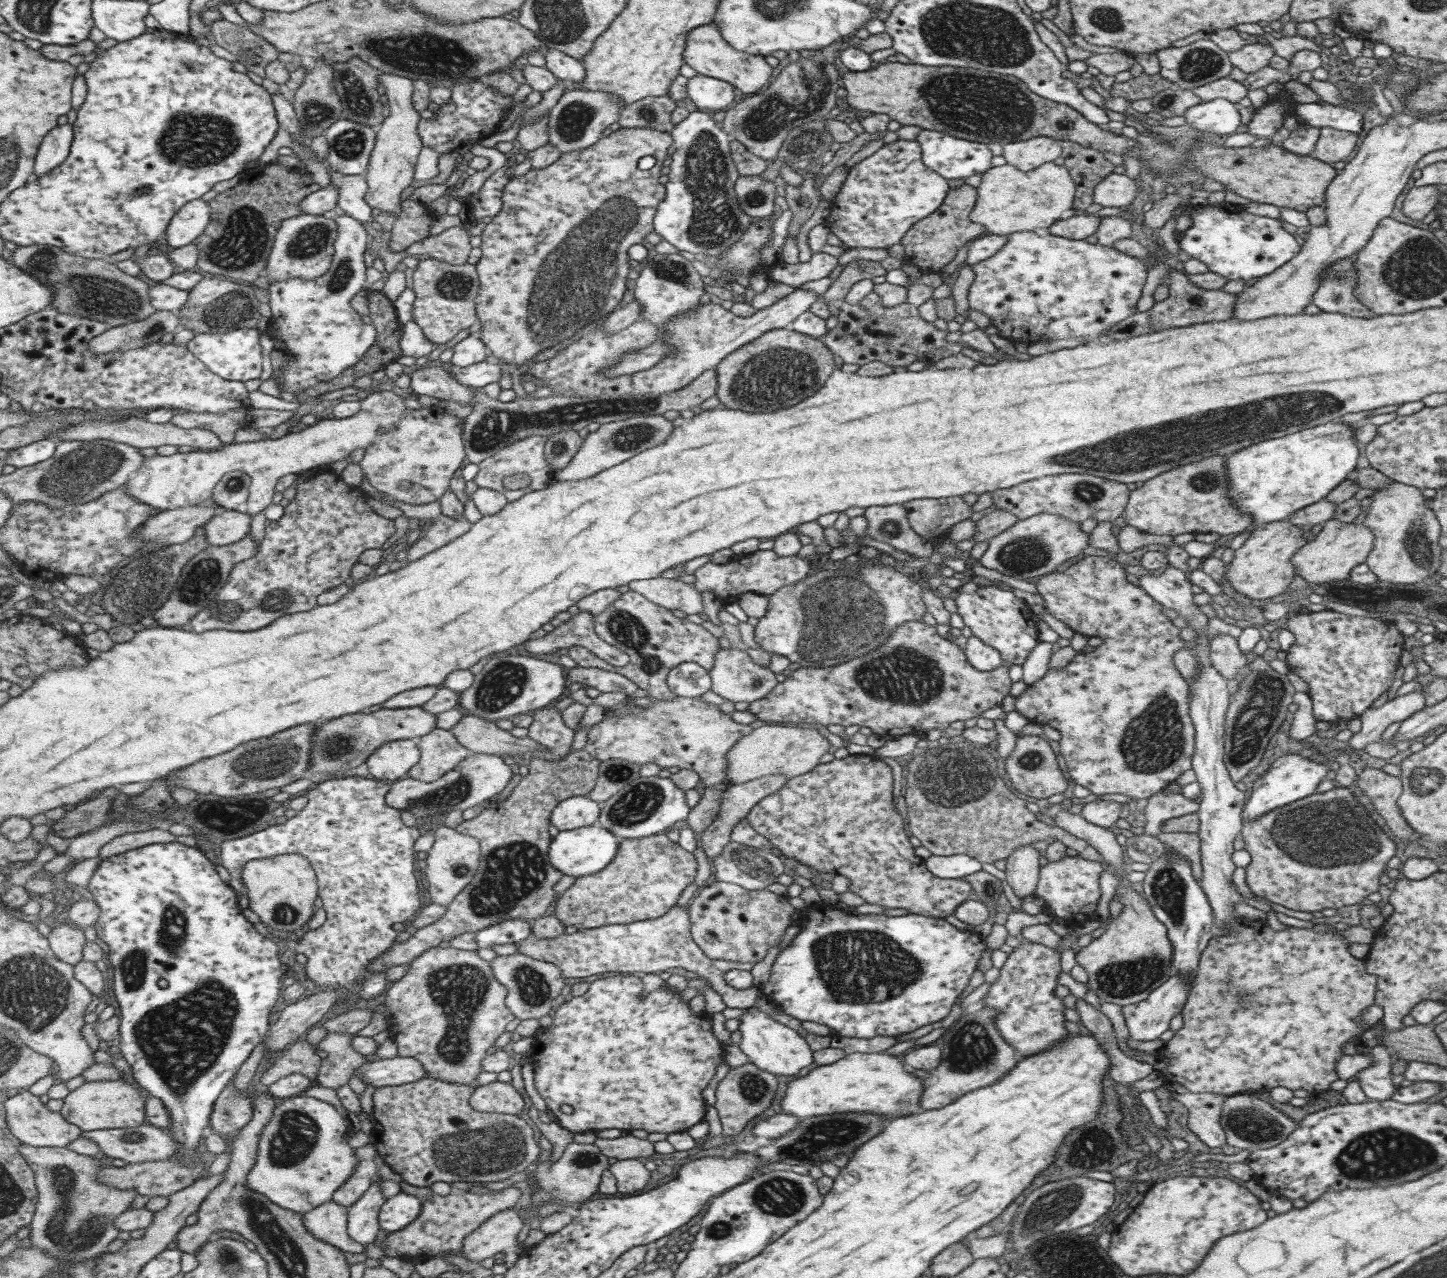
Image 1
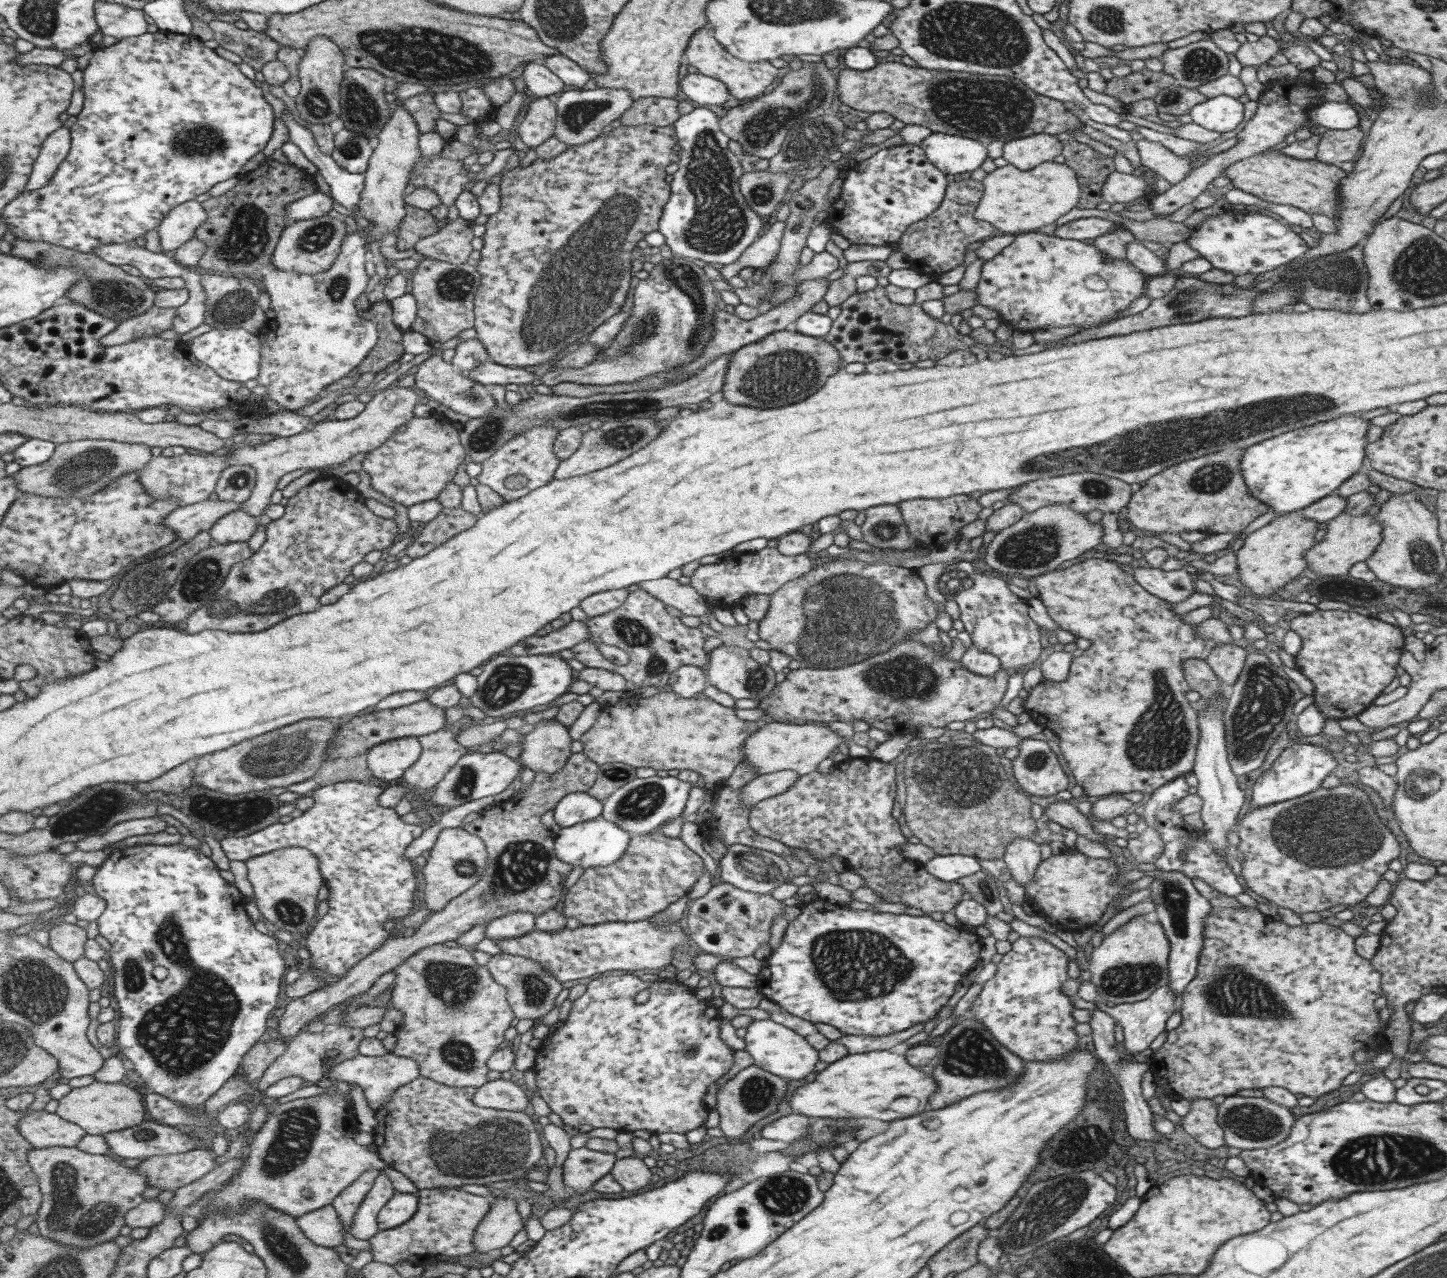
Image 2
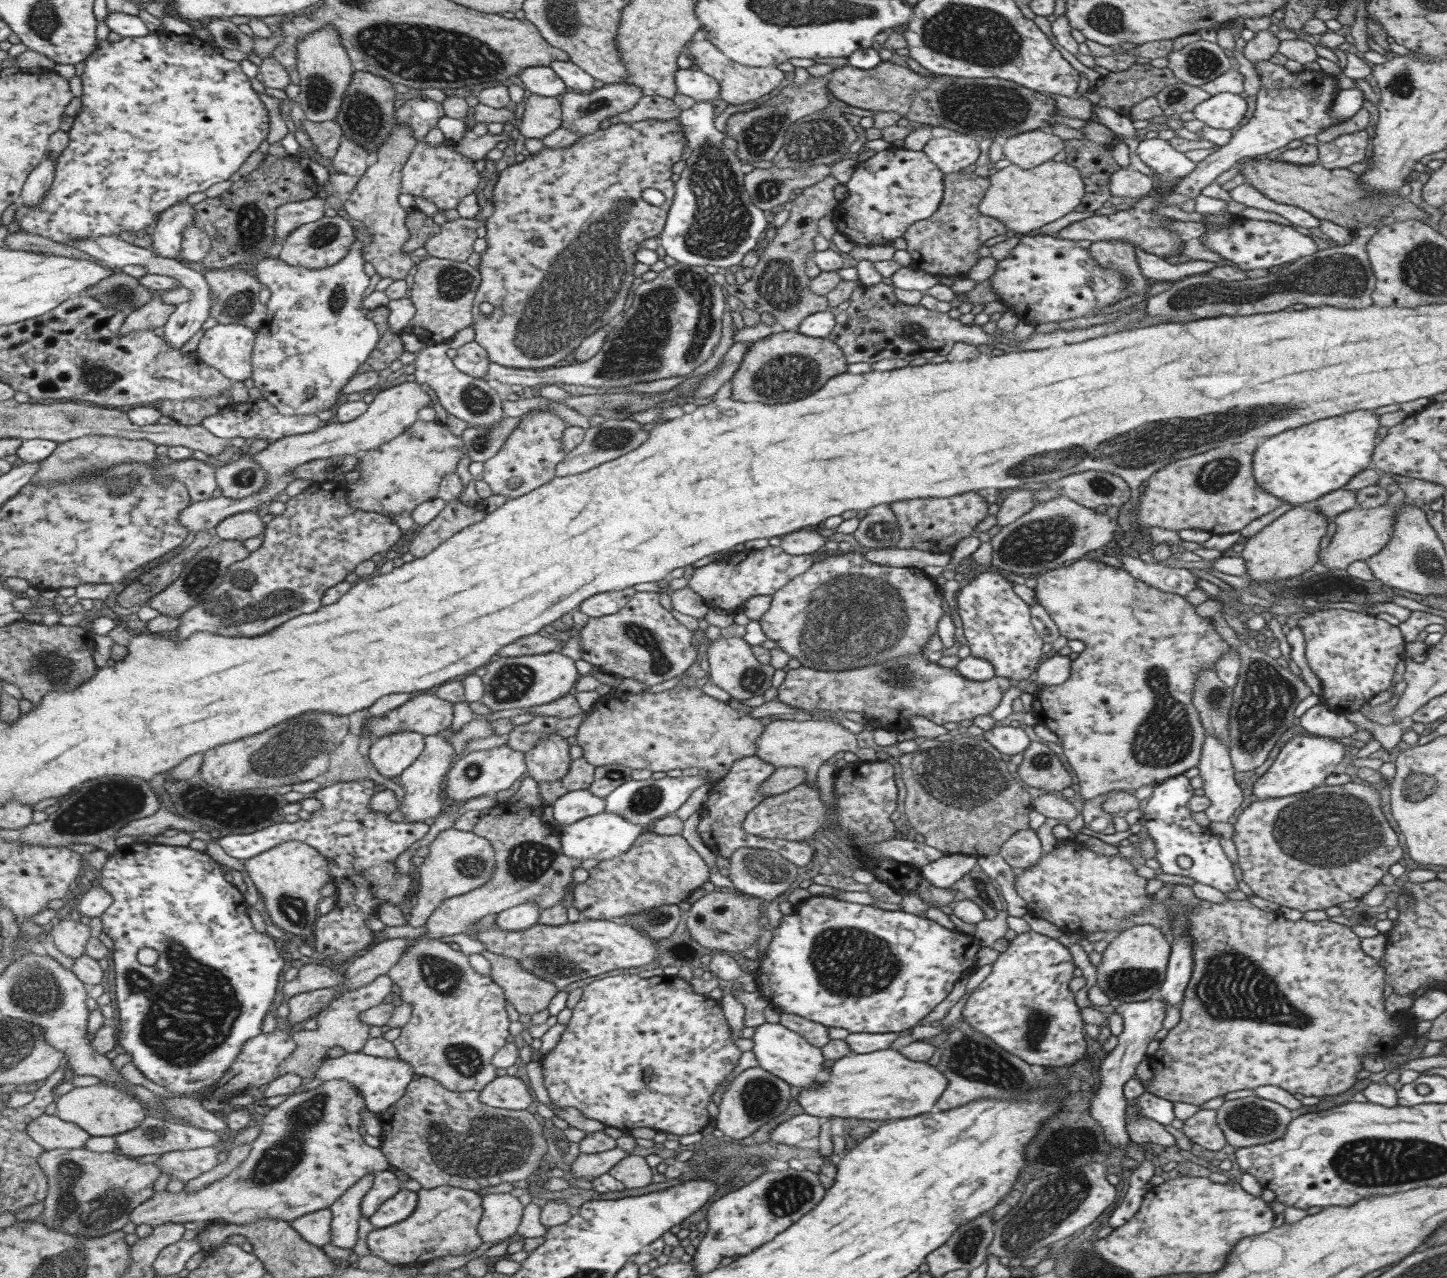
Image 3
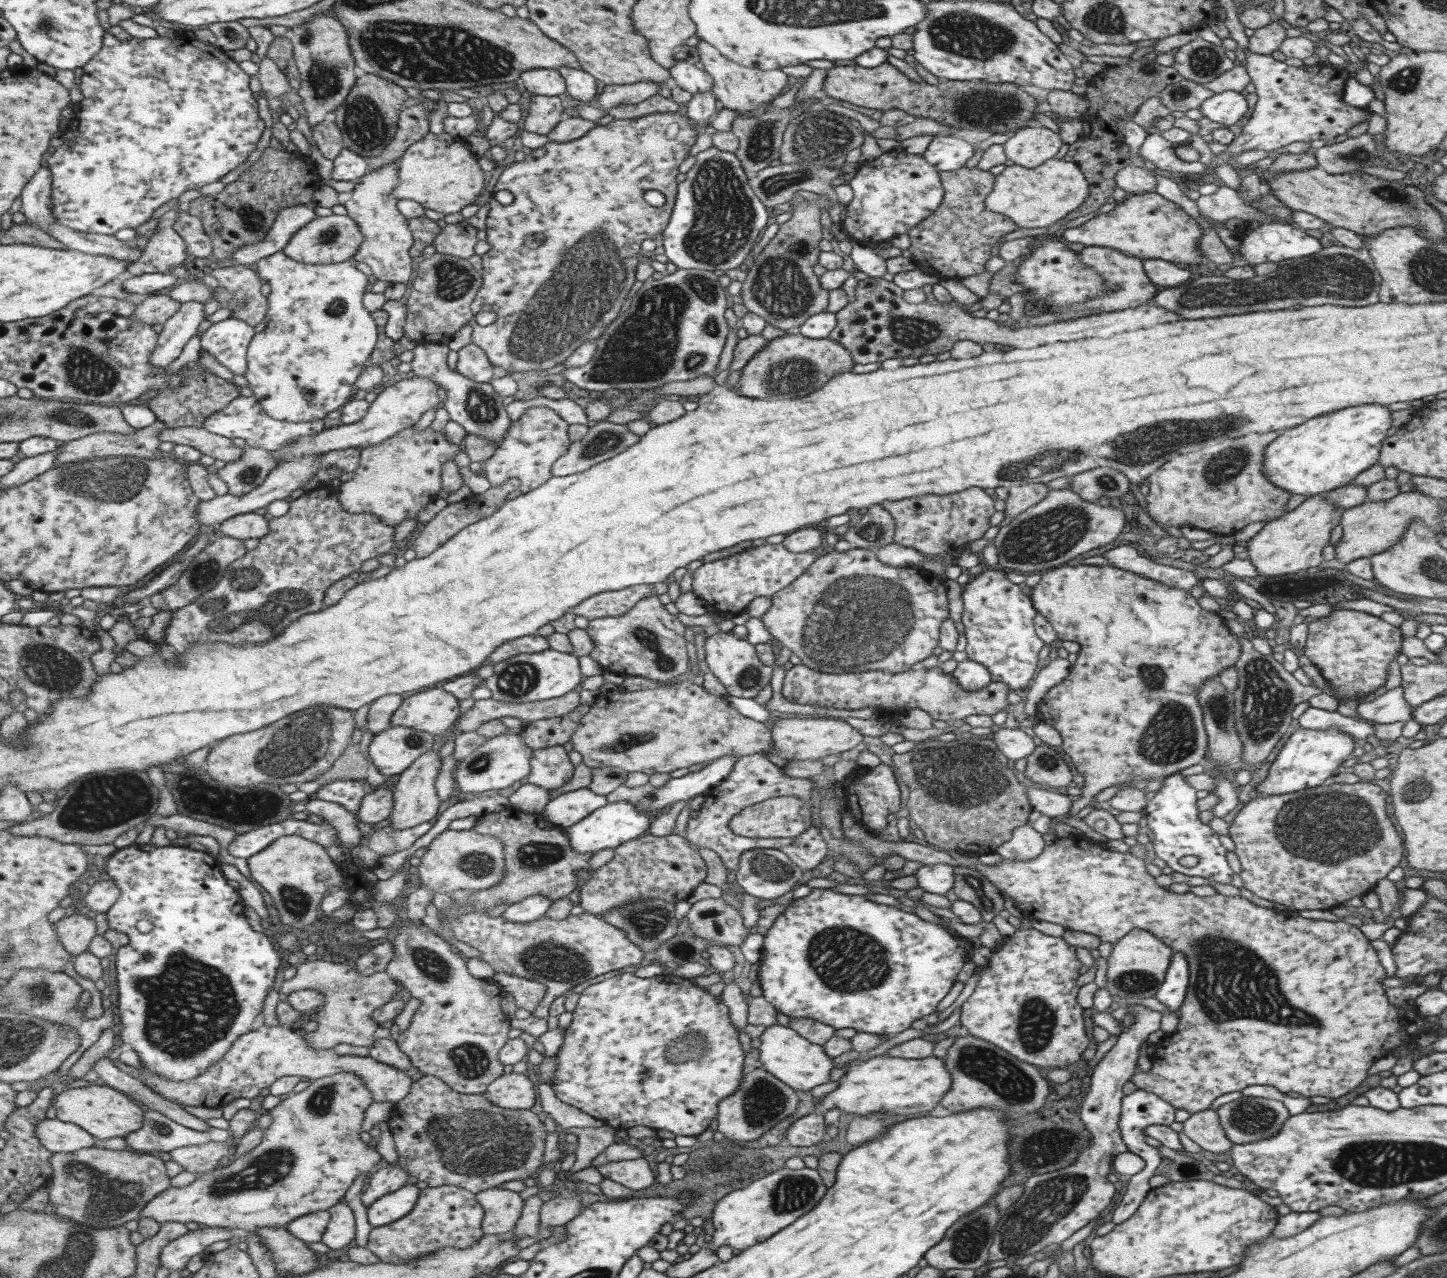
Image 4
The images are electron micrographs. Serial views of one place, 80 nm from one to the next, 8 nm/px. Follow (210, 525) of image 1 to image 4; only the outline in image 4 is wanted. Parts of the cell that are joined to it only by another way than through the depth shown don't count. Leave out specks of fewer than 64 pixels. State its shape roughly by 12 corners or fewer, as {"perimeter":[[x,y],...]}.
{"perimeter":[[256,512],[220,525],[224,536],[263,538],[270,521]]}

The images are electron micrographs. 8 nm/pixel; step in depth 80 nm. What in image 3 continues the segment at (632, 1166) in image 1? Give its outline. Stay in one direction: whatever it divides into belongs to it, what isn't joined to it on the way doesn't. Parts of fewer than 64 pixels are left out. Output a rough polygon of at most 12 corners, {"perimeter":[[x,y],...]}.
{"perimeter":[[625,1156],[606,1174],[625,1189],[651,1184],[641,1156]]}

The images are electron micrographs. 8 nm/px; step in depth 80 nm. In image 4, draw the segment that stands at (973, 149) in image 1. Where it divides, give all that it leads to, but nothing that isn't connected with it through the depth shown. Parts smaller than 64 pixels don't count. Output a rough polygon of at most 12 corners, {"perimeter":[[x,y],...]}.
{"perimeter":[[935,135],[922,155],[938,171],[964,166],[969,142]]}

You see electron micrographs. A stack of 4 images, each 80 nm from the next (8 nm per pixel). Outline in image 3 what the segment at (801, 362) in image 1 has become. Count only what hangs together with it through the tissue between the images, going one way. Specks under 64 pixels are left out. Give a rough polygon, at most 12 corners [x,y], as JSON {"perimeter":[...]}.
{"perimeter":[[777,329],[730,378],[733,400],[785,404],[845,372],[826,338]]}

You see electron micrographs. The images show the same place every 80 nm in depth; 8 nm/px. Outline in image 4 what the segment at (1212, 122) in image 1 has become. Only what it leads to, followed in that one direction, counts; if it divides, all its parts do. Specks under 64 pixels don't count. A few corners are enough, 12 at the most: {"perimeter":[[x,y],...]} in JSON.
{"perimeter":[[1213,93],[1199,106],[1202,117],[1228,127],[1247,110],[1242,93]]}

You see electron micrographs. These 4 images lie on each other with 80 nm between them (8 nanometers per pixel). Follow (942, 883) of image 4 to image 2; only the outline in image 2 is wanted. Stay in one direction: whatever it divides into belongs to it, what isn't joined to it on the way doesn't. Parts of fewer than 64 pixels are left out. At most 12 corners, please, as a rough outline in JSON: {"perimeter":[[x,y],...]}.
{"perimeter":[[935,855],[923,865],[931,876],[953,882],[981,870],[976,858]]}

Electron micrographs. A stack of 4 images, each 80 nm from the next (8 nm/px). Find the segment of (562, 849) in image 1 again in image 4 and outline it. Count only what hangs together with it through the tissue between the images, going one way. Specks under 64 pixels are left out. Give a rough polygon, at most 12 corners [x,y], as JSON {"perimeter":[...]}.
{"perimeter":[[609,802],[565,828],[573,852],[597,852],[645,834],[652,822]]}

